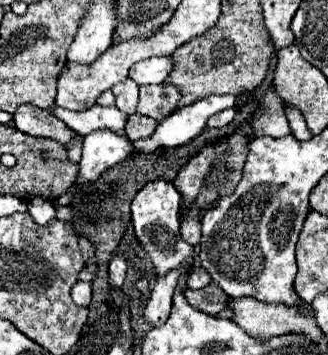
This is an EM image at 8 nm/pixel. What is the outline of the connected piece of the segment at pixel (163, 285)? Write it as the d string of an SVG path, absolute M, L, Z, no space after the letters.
M180 264L178 268L168 270L166 274L156 278L156 286L152 288L150 300L144 310L144 320L150 322L152 326L162 326L168 320L170 308L172 308L172 296L178 284L178 278L188 270L188 266Z

